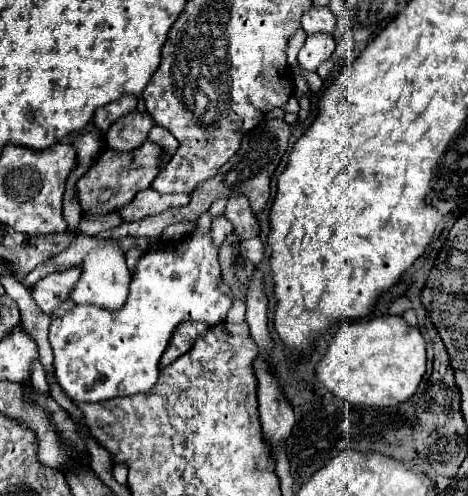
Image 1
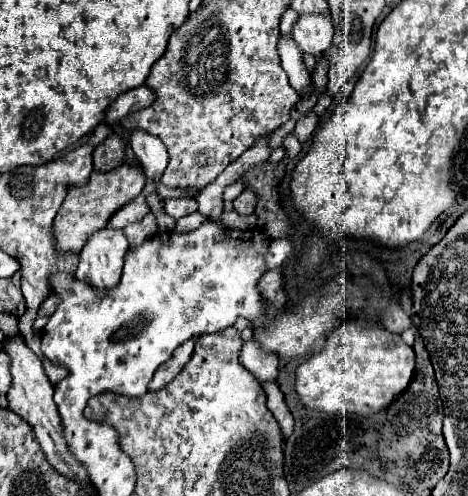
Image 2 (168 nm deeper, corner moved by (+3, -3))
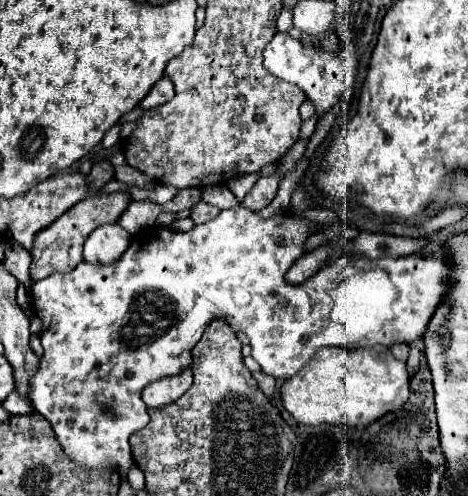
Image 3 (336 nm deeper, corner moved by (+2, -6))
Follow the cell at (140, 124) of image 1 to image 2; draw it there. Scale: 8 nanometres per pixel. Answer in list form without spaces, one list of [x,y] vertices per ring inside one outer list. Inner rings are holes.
[[[113,133],[101,145],[95,147],[95,151],[93,151],[93,169],[101,171],[101,173],[111,171],[111,169],[115,169],[123,163],[123,155],[125,155],[125,143],[117,133]]]

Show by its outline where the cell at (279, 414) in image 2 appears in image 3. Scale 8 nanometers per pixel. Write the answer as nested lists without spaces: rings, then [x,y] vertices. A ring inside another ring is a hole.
[[[254,372],[252,374],[254,378],[256,378],[256,382],[258,382],[258,386],[260,386],[260,390],[272,400],[272,396],[274,396],[274,384],[276,384],[276,380],[272,378],[272,376],[268,376],[268,374],[264,374],[264,372]]]

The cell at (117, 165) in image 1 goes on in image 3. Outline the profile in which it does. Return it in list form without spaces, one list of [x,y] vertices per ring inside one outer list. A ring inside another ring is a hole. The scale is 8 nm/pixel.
[[[128,192],[92,196],[86,200],[80,200],[68,212],[64,212],[56,222],[44,228],[34,240],[34,248],[32,248],[32,264],[30,264],[32,282],[42,280],[54,272],[72,272],[76,264],[82,262],[82,244],[88,238],[88,234],[102,224],[116,224],[120,214],[128,208],[128,204],[130,204]]]

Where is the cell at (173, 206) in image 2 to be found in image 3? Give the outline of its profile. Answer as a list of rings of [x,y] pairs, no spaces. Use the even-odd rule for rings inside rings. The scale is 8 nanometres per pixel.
[[[198,202],[198,204],[194,204],[194,206],[190,208],[190,218],[194,220],[194,224],[204,224],[206,220],[214,218],[218,212],[220,212],[220,210],[218,210],[216,206],[210,206],[210,204],[206,204],[206,202]]]

